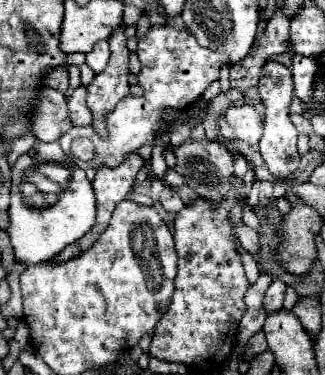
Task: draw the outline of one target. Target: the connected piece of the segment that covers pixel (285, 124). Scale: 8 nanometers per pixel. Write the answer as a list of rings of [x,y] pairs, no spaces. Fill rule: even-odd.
[[[268,60],[262,68],[262,78],[258,84],[258,96],[266,108],[264,134],[260,138],[262,158],[276,178],[288,178],[298,168],[298,162],[300,162],[300,154],[296,150],[298,130],[290,120],[290,102],[294,96],[294,82],[292,82],[290,68],[286,68],[284,64],[280,64],[276,60]]]

